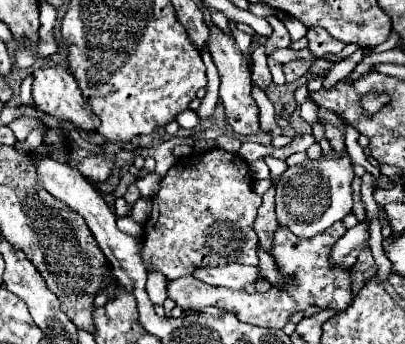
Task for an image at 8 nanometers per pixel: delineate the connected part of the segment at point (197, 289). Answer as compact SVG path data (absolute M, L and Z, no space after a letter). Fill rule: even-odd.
M336 222L330 226L330 230L312 236L308 240L298 240L288 228L278 228L274 236L274 248L272 256L284 276L284 290L272 288L266 294L246 294L242 290L228 290L228 288L218 288L218 286L206 286L204 282L198 282L190 276L182 276L176 280L168 280L168 298L174 300L182 310L202 310L206 306L216 306L222 310L234 312L242 322L250 322L256 326L264 328L284 328L284 324L290 320L294 312L304 312L308 306L316 304L320 308L334 308L338 312L346 310L352 292L350 292L350 274L342 270L334 270L328 266L328 252L334 246L334 242L346 232L346 226L342 222ZM294 274L296 280L290 282L286 276Z

